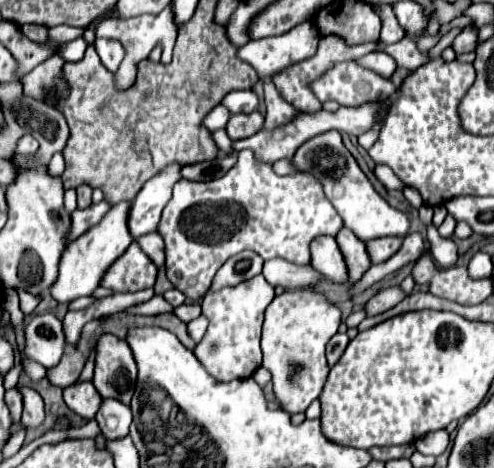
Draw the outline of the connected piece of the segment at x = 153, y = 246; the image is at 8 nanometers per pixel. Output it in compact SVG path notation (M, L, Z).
M147 233L143 237L135 239L139 243L139 247L143 249L143 253L157 265L163 267L165 263L165 253L163 253L163 239L159 237L159 233Z

